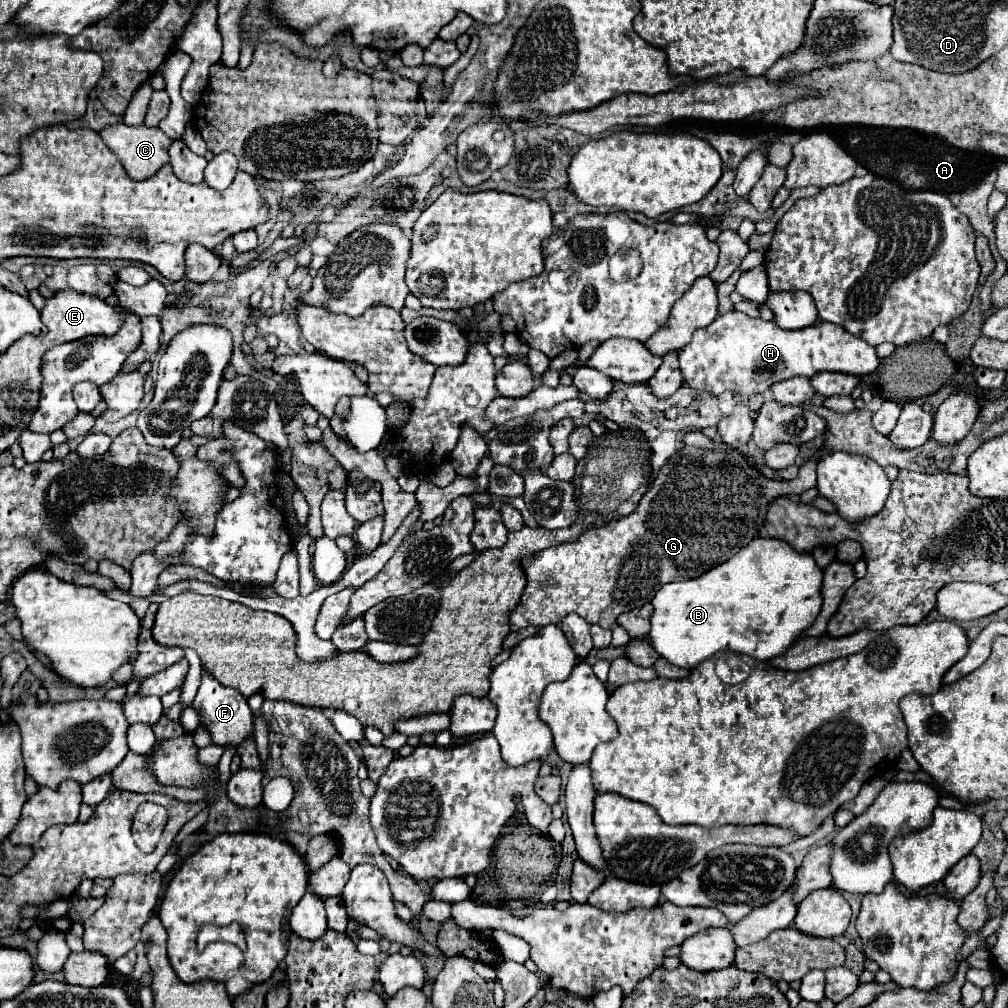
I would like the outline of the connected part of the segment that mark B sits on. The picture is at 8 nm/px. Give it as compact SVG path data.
M755 537L739 555L733 555L727 563L713 567L701 577L663 585L651 601L655 611L647 637L661 657L685 669L693 669L719 651L735 651L757 661L767 661L775 655L783 655L783 651L815 623L815 615L819 615L819 583L823 583L823 571L811 553L799 553L781 539Z

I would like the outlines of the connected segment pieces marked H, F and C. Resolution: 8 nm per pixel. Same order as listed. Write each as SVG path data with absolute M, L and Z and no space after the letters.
M729 311L693 333L691 343L679 351L679 365L685 383L693 389L705 389L713 395L731 389L733 393L749 397L753 391L765 393L773 383L795 375L811 377L817 371L869 375L877 371L879 357L875 347L835 323L817 321L811 327L785 331L773 321Z
M203 669L201 673L201 687L193 701L193 707L201 717L201 725L207 727L207 731L211 731L213 743L223 747L233 743L237 747L243 739L253 737L253 713L247 705L247 699L237 689L231 689L231 687L225 689L215 677L211 677L207 669Z
M117 123L117 125L107 125L105 129L101 129L99 135L107 143L107 147L119 157L119 161L123 163L131 179L147 179L155 175L165 163L169 163L167 149L171 145L171 139L157 127L147 127L147 125L129 127L125 123Z

